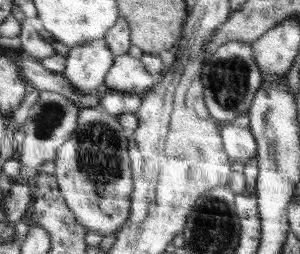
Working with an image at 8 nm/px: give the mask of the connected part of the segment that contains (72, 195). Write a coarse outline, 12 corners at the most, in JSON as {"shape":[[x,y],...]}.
{"shape":[[79,109],[54,163],[79,226],[103,238],[130,213],[129,135]]}

